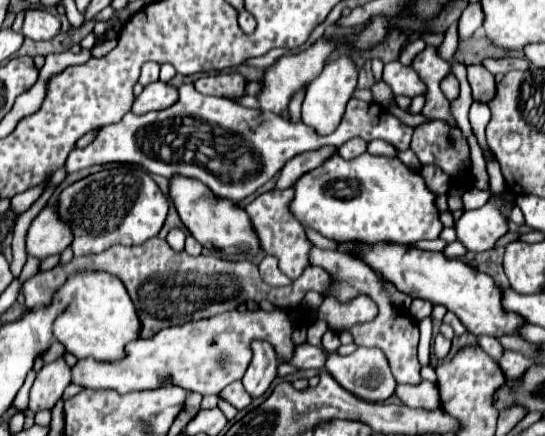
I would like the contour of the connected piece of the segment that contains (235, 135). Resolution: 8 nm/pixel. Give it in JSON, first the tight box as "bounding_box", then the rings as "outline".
{"bounding_box":[65,84,413,204],"outline":[[[183,84],[179,88],[177,104],[173,104],[167,110],[147,112],[147,114],[141,114],[141,116],[127,112],[117,124],[109,124],[109,126],[101,128],[99,136],[87,148],[73,150],[69,154],[65,166],[67,166],[67,172],[75,172],[75,170],[89,168],[89,166],[95,166],[95,164],[139,164],[147,172],[159,174],[159,176],[165,176],[165,178],[171,178],[175,174],[181,174],[181,176],[187,176],[187,178],[197,178],[205,186],[209,186],[217,196],[223,196],[223,198],[237,204],[239,200],[243,200],[249,194],[253,194],[255,190],[259,190],[265,182],[269,182],[285,166],[285,162],[291,160],[293,156],[303,154],[303,152],[311,152],[311,150],[319,150],[323,146],[339,148],[347,140],[357,138],[357,136],[363,138],[365,142],[381,138],[381,140],[393,144],[397,150],[407,150],[411,136],[413,136],[413,128],[407,126],[405,122],[401,122],[395,114],[383,110],[383,106],[379,106],[375,102],[349,100],[345,114],[341,118],[341,124],[331,134],[321,136],[313,128],[305,126],[303,122],[293,124],[293,122],[287,122],[287,120],[283,120],[275,114],[263,114],[263,112],[257,112],[255,108],[245,108],[245,106],[239,106],[237,102],[231,102],[231,100],[203,96],[193,88],[193,84]]]}

